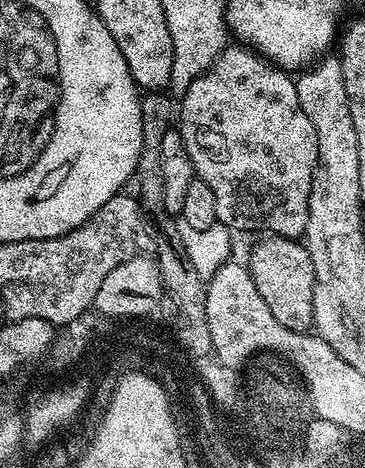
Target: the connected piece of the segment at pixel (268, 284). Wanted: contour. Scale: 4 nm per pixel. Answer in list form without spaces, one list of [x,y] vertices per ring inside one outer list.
[[[264,235],[246,258],[250,275],[254,279],[254,287],[258,287],[258,295],[270,307],[270,315],[282,323],[282,327],[290,327],[290,331],[309,332],[313,328],[314,319],[314,263],[308,254],[307,244],[291,237]]]

